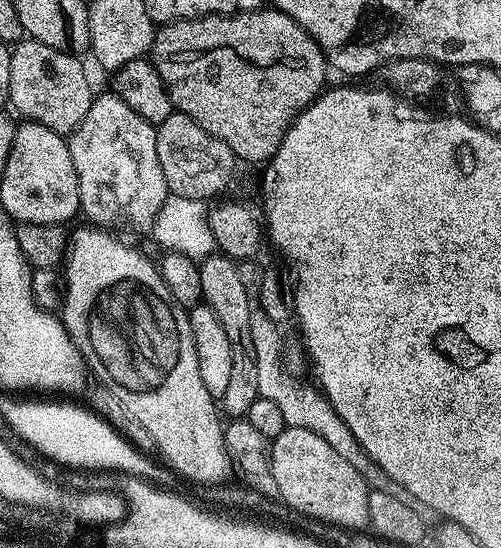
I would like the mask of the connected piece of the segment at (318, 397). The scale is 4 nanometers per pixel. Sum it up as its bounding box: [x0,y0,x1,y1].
[250,309,423,511]

